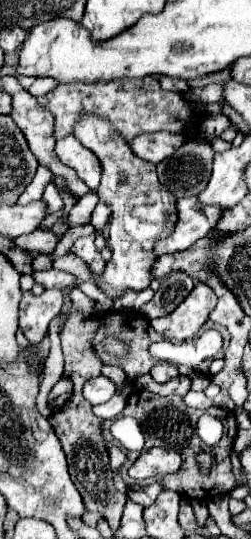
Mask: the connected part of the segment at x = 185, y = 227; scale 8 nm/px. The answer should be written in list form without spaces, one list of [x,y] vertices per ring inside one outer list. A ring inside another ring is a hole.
[[[198,198],[178,200],[176,210],[178,222],[174,226],[174,232],[170,234],[170,238],[162,238],[154,244],[154,252],[158,258],[164,254],[188,250],[194,242],[208,236],[208,232],[216,226],[222,216],[222,210],[218,206],[204,206],[198,202]]]

